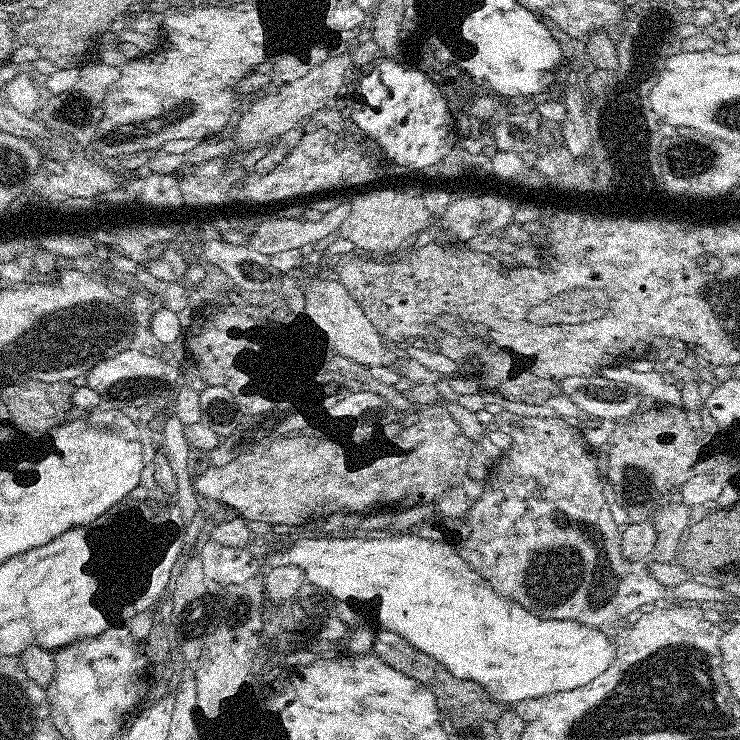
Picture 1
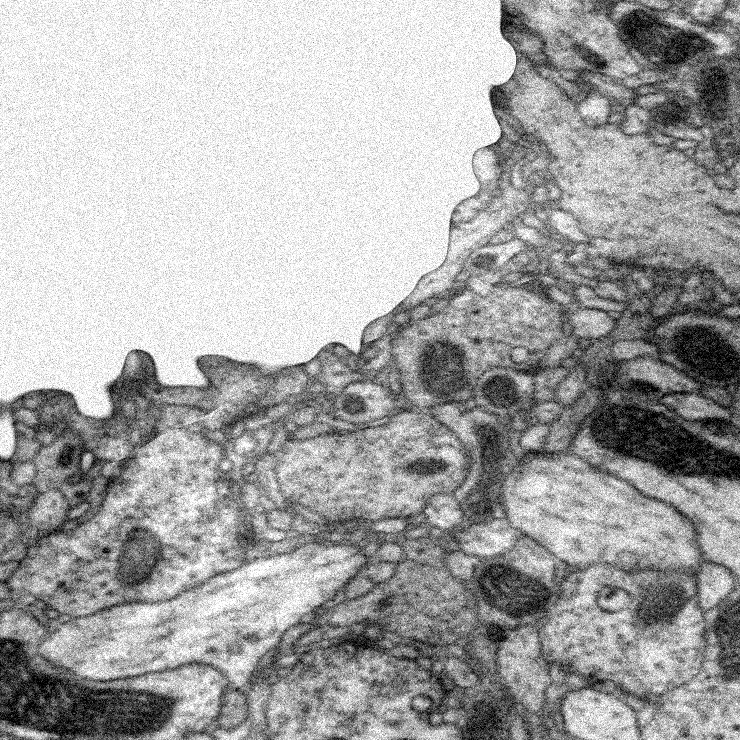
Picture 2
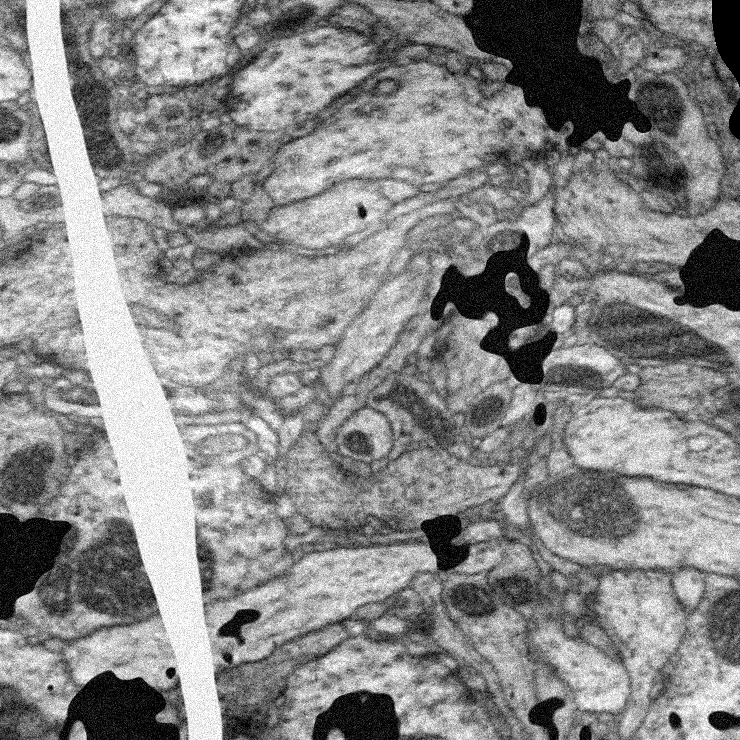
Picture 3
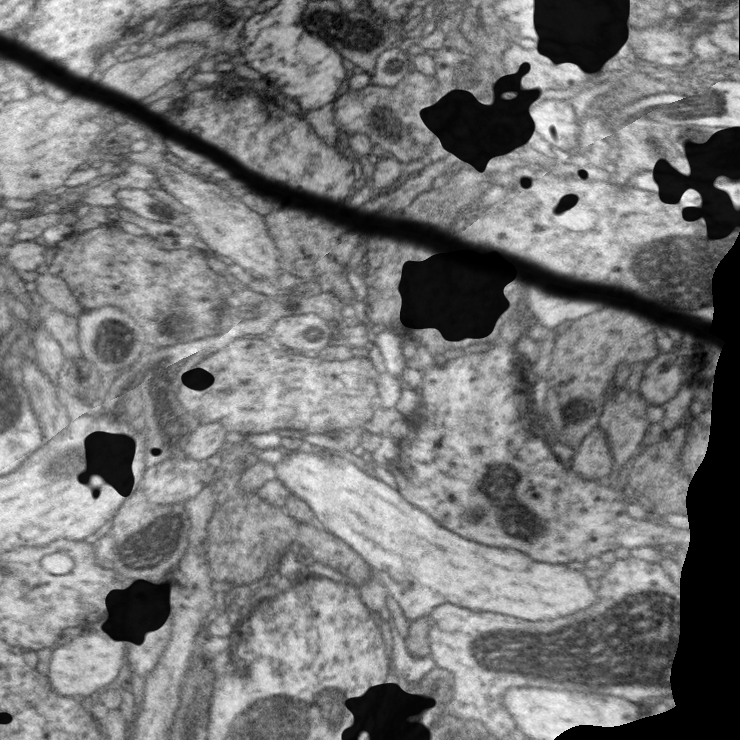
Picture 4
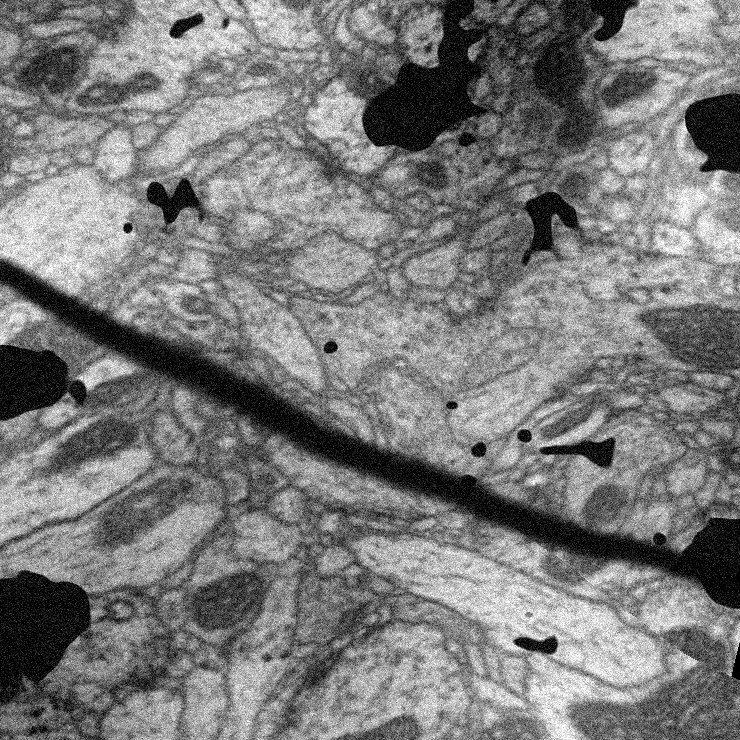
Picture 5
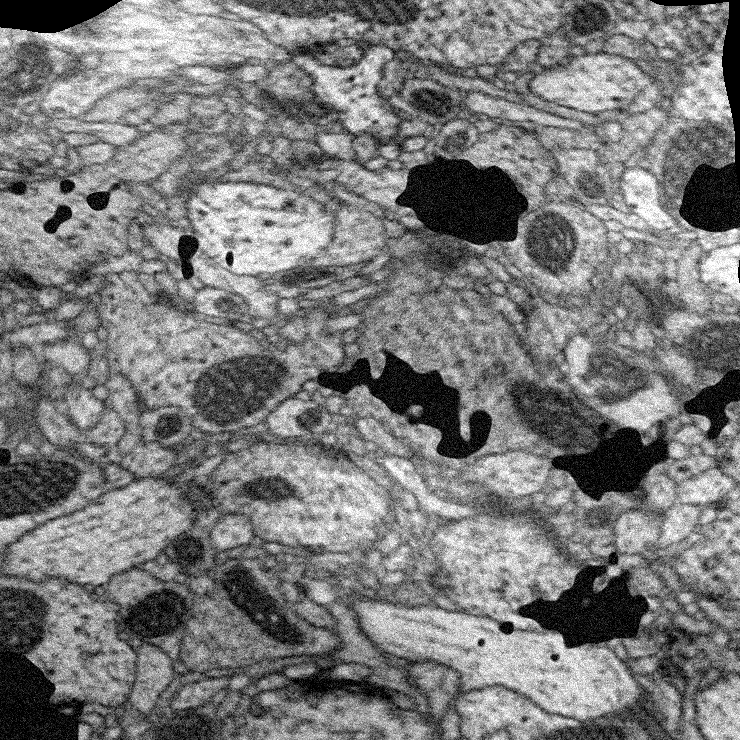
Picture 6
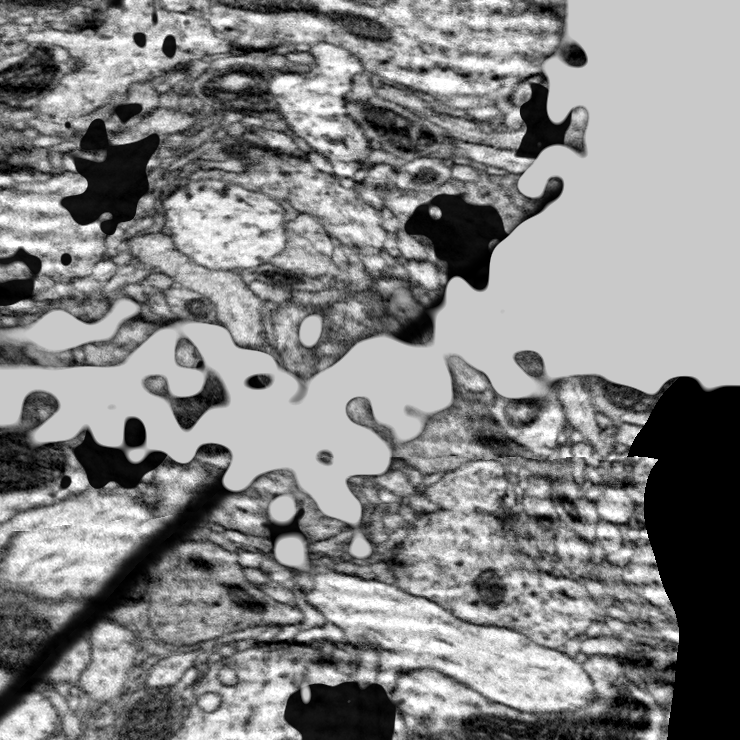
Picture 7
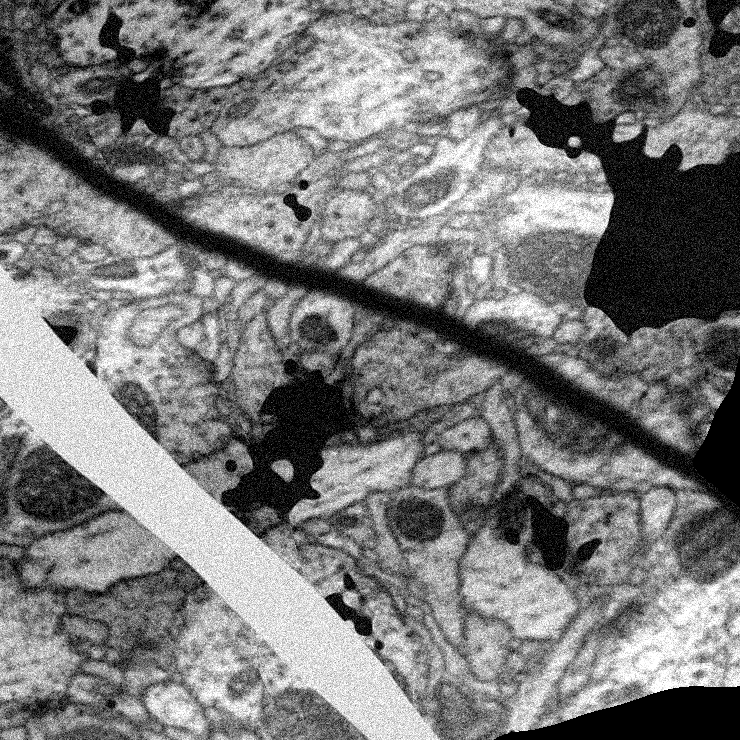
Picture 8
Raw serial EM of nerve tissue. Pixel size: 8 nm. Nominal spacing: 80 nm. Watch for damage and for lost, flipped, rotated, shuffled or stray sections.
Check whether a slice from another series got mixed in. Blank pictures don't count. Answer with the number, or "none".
none

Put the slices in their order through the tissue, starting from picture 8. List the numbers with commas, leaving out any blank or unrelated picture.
8, 3, 1, 5, 4, 2, 7, 6

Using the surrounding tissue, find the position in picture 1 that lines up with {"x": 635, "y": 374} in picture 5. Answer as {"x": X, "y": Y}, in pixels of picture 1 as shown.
{"x": 688, "y": 366}

